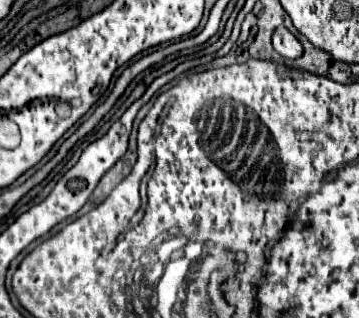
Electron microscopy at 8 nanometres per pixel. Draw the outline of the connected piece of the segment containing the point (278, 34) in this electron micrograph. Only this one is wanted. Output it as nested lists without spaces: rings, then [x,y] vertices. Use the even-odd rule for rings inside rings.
[[[283,25],[273,33],[273,47],[275,47],[275,51],[277,51],[281,57],[285,57],[285,59],[297,59],[297,57],[303,55],[301,43],[299,43],[299,41],[295,39],[295,35],[293,35],[289,29],[285,29]]]

